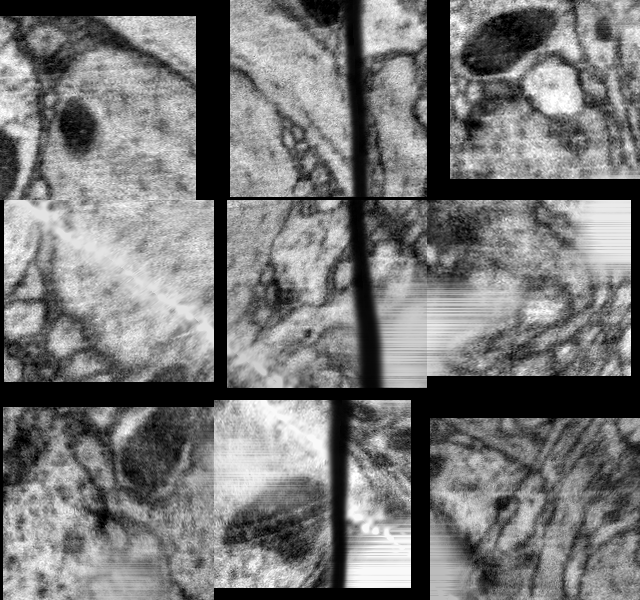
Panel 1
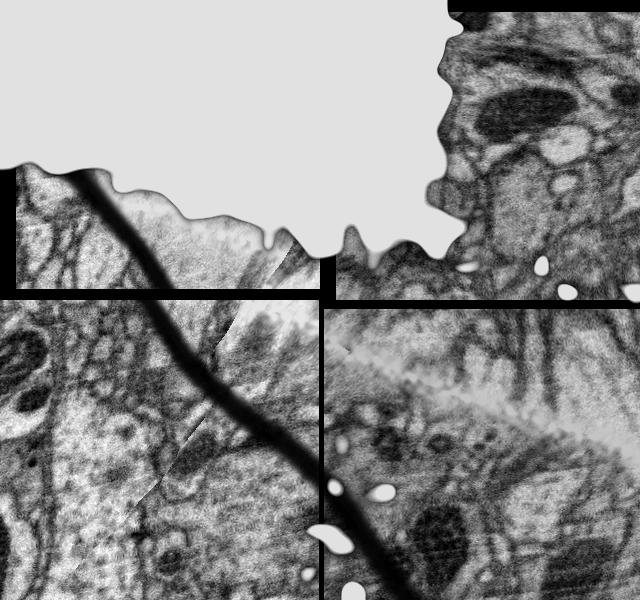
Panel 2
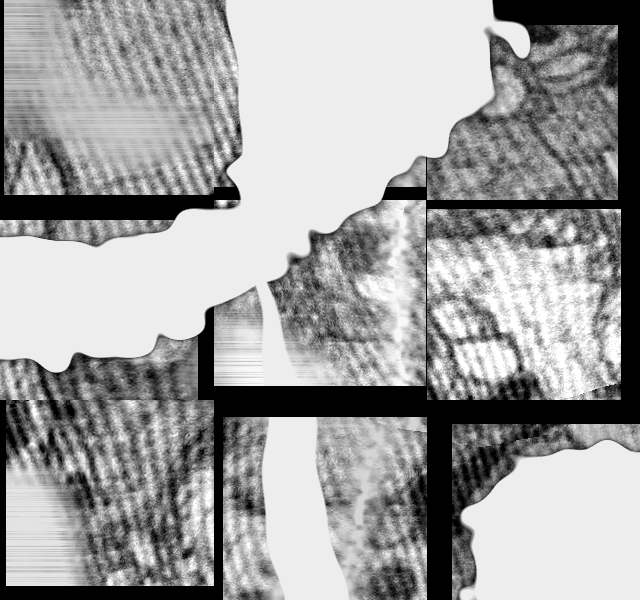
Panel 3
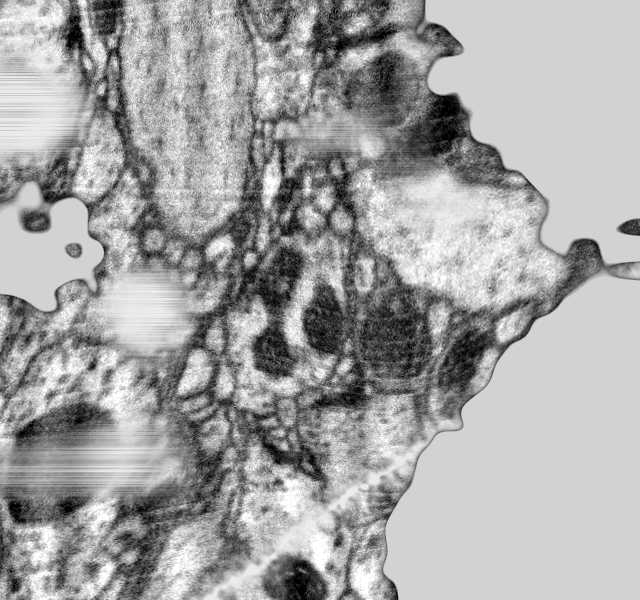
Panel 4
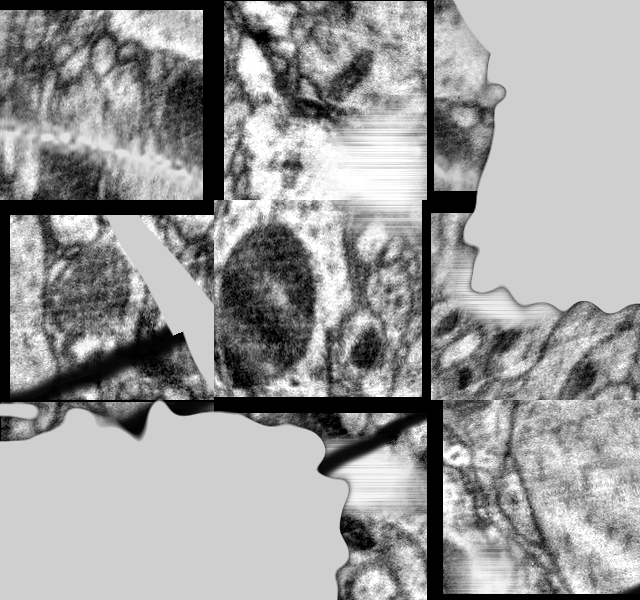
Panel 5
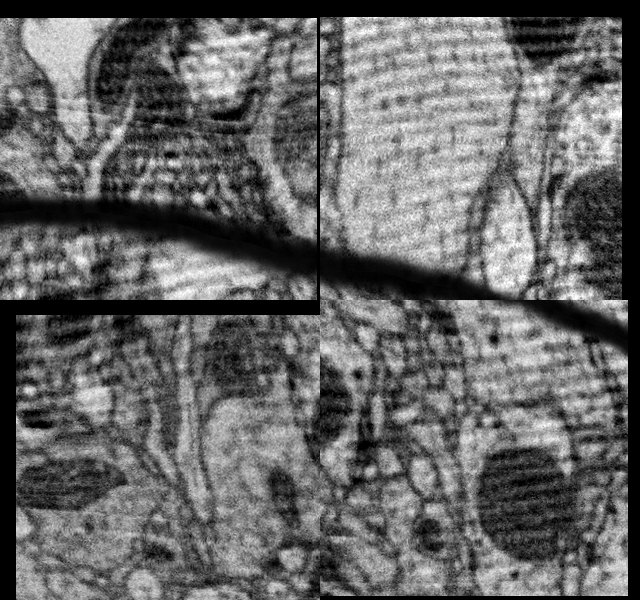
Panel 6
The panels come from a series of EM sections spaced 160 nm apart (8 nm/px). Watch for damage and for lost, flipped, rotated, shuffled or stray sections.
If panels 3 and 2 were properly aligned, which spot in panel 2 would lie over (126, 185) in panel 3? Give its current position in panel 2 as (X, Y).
(159, 242)

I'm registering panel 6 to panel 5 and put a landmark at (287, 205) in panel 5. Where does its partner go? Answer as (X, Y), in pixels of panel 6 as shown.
(508, 425)

